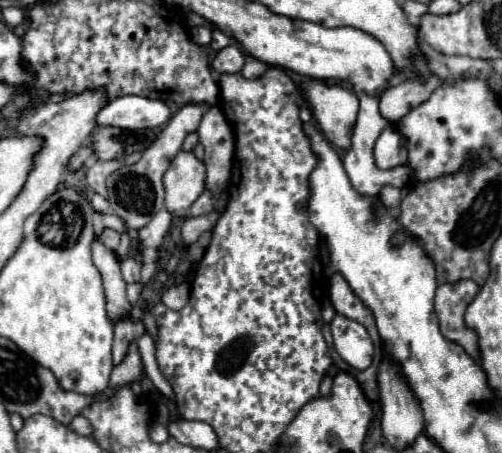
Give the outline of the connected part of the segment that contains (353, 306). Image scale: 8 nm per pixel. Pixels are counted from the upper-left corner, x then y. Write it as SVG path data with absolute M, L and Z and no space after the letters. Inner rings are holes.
M335 273L331 277L331 303L339 315L345 315L353 321L359 321L369 331L373 343L377 347L381 345L381 339L379 339L377 329L375 329L375 319L371 317L371 311L359 301L359 297L355 297L351 287L343 279L343 275L339 275L339 273Z

